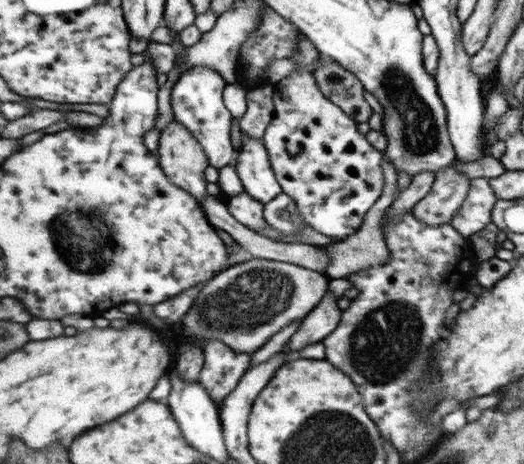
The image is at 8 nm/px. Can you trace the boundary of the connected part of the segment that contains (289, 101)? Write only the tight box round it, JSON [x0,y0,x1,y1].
[261,30,385,240]

